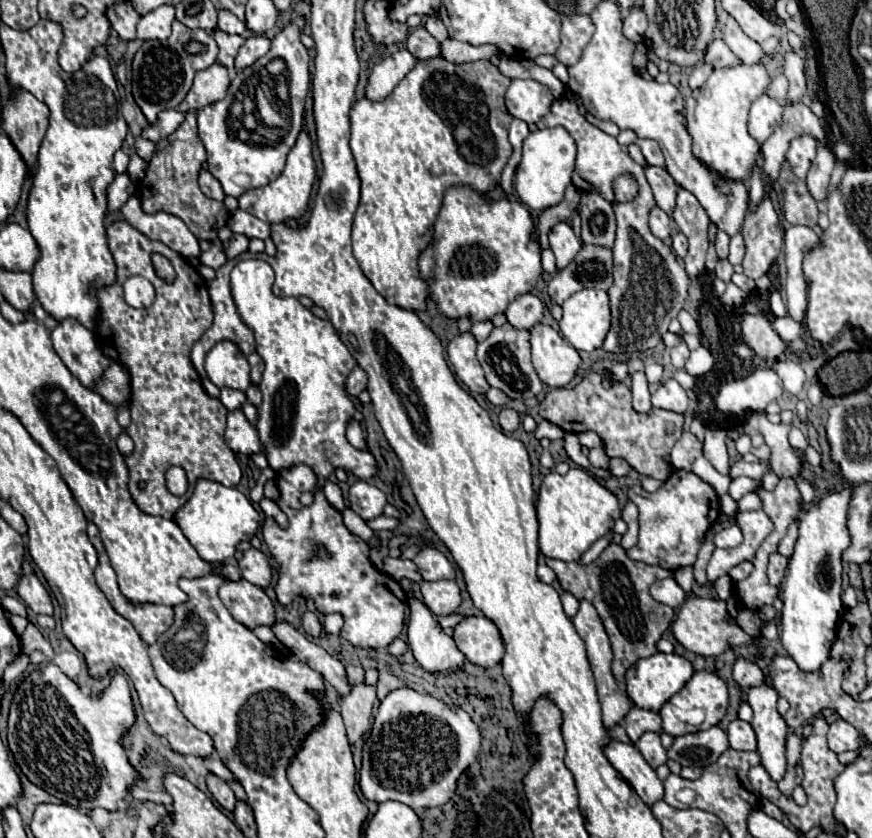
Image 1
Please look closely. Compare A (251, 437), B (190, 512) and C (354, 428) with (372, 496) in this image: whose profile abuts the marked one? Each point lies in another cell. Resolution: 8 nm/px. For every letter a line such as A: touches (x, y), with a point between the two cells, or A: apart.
A: apart
B: apart
C: apart

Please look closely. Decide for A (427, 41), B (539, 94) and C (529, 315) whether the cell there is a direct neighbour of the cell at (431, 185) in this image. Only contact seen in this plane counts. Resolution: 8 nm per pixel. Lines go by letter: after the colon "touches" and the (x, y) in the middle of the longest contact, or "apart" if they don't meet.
A: touches (428, 58)
B: touches (505, 102)
C: apart

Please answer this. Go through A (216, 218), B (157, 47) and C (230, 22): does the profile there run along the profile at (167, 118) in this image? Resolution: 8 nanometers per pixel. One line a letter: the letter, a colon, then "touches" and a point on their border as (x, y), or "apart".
A: touches (182, 121)
B: touches (160, 113)
C: apart

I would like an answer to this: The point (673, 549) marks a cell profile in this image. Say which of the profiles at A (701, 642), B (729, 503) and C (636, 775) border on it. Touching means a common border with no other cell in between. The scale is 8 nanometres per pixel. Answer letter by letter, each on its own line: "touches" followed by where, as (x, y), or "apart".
A: touches (682, 566)
B: touches (719, 506)
C: apart

